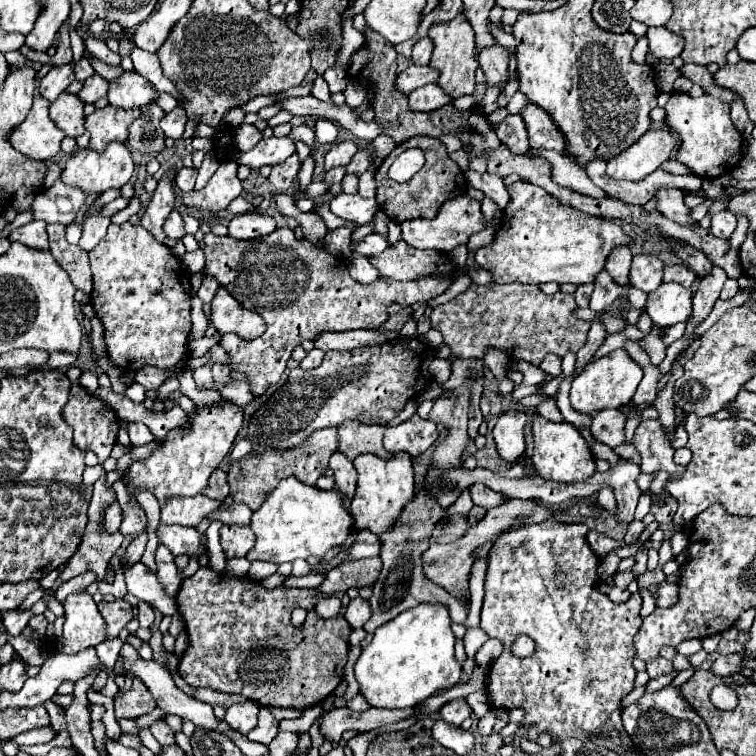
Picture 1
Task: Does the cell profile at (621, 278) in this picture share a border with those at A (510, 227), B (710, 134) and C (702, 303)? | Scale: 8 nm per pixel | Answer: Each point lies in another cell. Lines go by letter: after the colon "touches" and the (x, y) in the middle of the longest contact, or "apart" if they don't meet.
A: touches (611, 252)
B: apart
C: apart

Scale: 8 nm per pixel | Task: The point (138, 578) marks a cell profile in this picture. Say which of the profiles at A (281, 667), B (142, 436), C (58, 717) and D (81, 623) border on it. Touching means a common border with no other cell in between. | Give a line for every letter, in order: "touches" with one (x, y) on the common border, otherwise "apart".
A: touches (176, 602)
B: apart
C: apart
D: apart

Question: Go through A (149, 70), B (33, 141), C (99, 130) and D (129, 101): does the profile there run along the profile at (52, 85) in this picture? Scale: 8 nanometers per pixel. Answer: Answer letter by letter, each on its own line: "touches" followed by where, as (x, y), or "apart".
A: apart
B: touches (43, 97)
C: apart
D: apart

